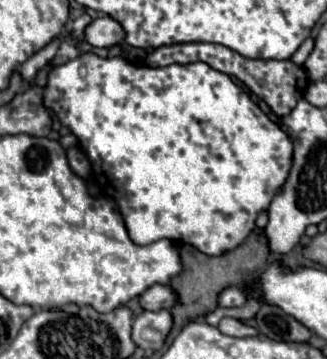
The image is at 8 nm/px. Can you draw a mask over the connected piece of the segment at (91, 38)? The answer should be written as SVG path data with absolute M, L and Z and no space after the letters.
M101 17L101 19L91 21L91 25L85 29L85 41L91 43L93 47L109 49L109 47L125 41L125 31L111 17Z

